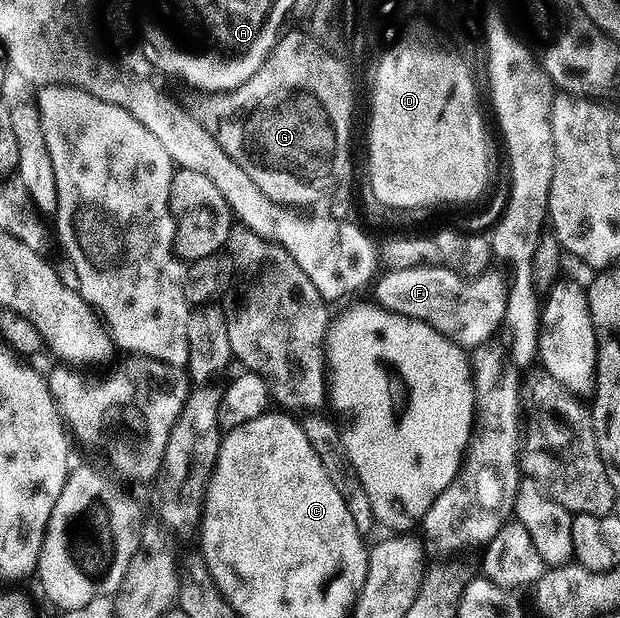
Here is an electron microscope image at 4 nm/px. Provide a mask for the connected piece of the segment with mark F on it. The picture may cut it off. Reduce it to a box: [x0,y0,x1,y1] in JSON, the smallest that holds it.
[372,264,507,350]

